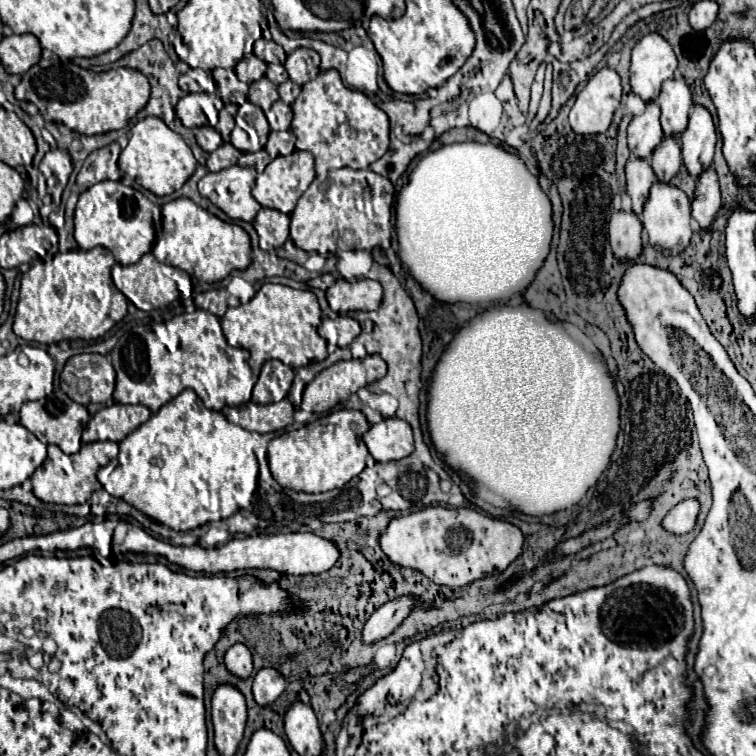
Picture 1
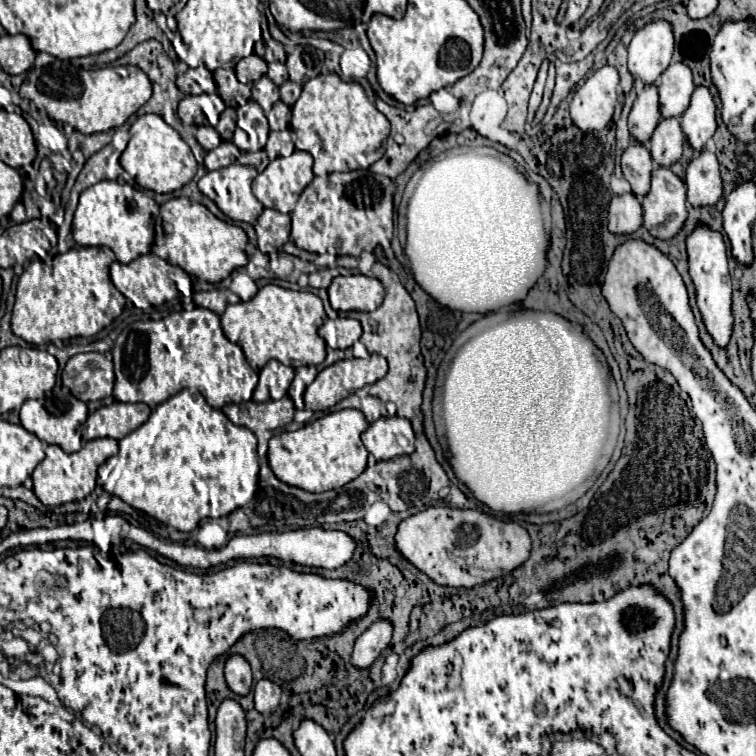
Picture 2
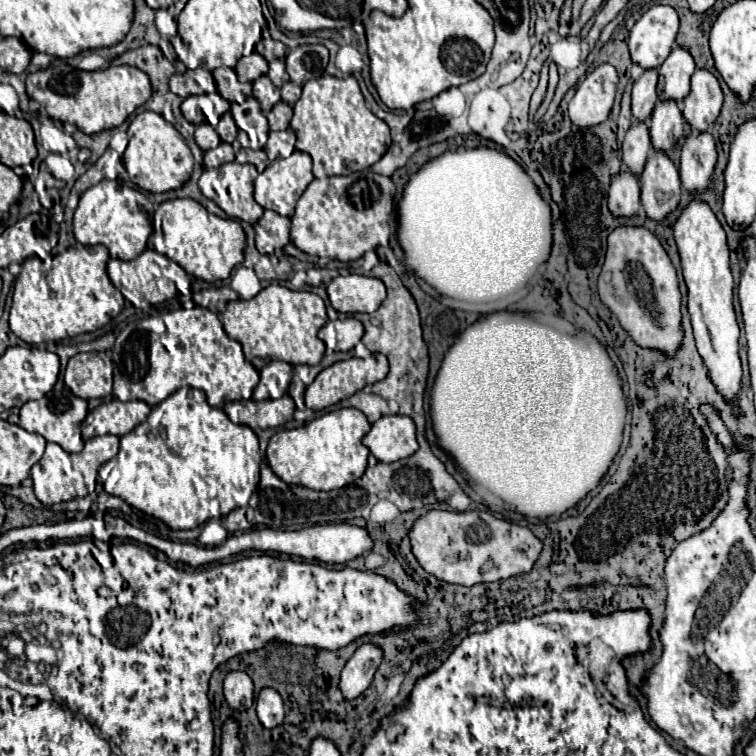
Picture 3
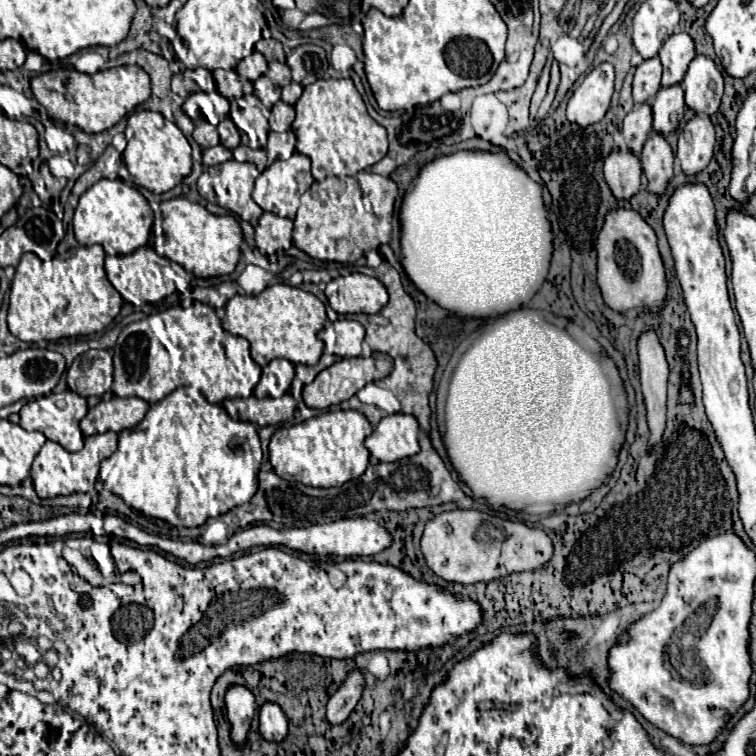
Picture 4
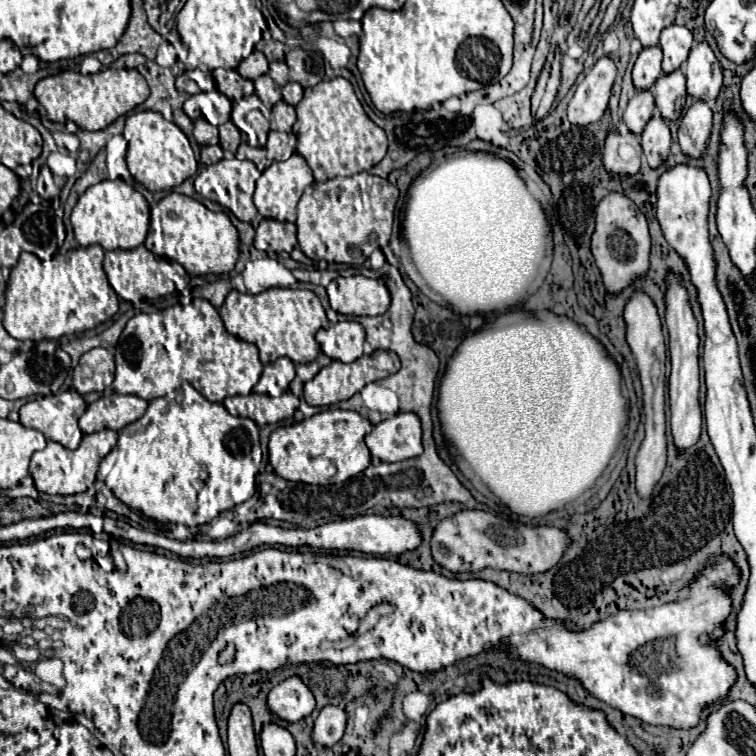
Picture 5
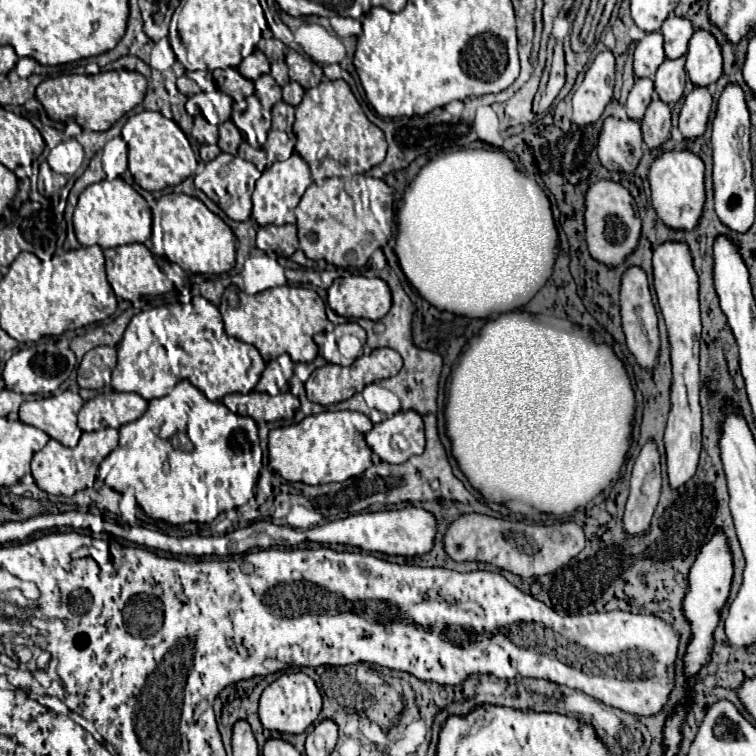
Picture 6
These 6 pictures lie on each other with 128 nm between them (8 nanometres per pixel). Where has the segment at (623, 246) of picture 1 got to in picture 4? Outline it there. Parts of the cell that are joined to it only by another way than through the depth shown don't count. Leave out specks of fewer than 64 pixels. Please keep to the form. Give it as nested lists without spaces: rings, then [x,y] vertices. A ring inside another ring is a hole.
[[[614,150],[604,162],[604,176],[616,200],[628,200],[640,190],[642,168],[632,152]]]

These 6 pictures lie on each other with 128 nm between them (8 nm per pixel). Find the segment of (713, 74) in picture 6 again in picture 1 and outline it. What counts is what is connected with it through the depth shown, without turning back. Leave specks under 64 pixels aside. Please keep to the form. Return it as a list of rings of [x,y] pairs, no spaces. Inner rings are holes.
[[[692,106],[690,122],[686,132],[680,136],[680,144],[686,170],[694,180],[698,180],[700,172],[712,166],[716,146],[716,128],[710,112],[704,106]]]

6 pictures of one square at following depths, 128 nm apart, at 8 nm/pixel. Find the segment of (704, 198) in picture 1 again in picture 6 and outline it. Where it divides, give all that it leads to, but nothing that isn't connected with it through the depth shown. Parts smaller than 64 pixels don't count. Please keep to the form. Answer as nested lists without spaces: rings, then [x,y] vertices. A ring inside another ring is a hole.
[[[694,88],[682,106],[680,112],[680,134],[684,140],[696,140],[704,134],[708,126],[708,116],[712,110],[712,96],[708,88]]]

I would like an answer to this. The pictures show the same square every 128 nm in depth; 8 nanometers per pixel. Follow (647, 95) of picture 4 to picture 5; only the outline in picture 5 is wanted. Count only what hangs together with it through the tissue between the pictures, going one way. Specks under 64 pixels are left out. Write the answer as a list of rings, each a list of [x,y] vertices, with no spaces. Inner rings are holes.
[[[658,46],[644,48],[634,64],[632,80],[636,90],[648,90],[662,76],[662,50]]]

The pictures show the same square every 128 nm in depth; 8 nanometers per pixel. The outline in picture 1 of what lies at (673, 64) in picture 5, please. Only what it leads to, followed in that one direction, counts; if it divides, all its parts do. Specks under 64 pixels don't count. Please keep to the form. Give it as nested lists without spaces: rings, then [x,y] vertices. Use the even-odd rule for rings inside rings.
[[[682,78],[666,80],[658,96],[658,106],[662,110],[662,130],[666,136],[680,136],[688,126],[688,110],[692,106],[690,88]]]

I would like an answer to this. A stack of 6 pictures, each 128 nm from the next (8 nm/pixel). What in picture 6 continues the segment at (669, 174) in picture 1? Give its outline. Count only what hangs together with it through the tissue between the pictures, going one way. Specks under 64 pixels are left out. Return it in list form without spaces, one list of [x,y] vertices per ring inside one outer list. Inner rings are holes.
[[[684,56],[676,60],[664,60],[654,78],[656,94],[670,106],[676,104],[684,94],[684,84],[686,84],[684,62],[686,62]]]

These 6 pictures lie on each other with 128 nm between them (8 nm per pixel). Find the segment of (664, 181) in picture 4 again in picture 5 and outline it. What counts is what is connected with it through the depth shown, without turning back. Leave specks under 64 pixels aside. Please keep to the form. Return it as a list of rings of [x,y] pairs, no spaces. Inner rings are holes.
[[[656,112],[640,136],[640,146],[642,146],[642,152],[644,152],[650,168],[658,168],[666,162],[666,158],[670,154],[670,144],[672,142],[670,142],[668,124]]]

